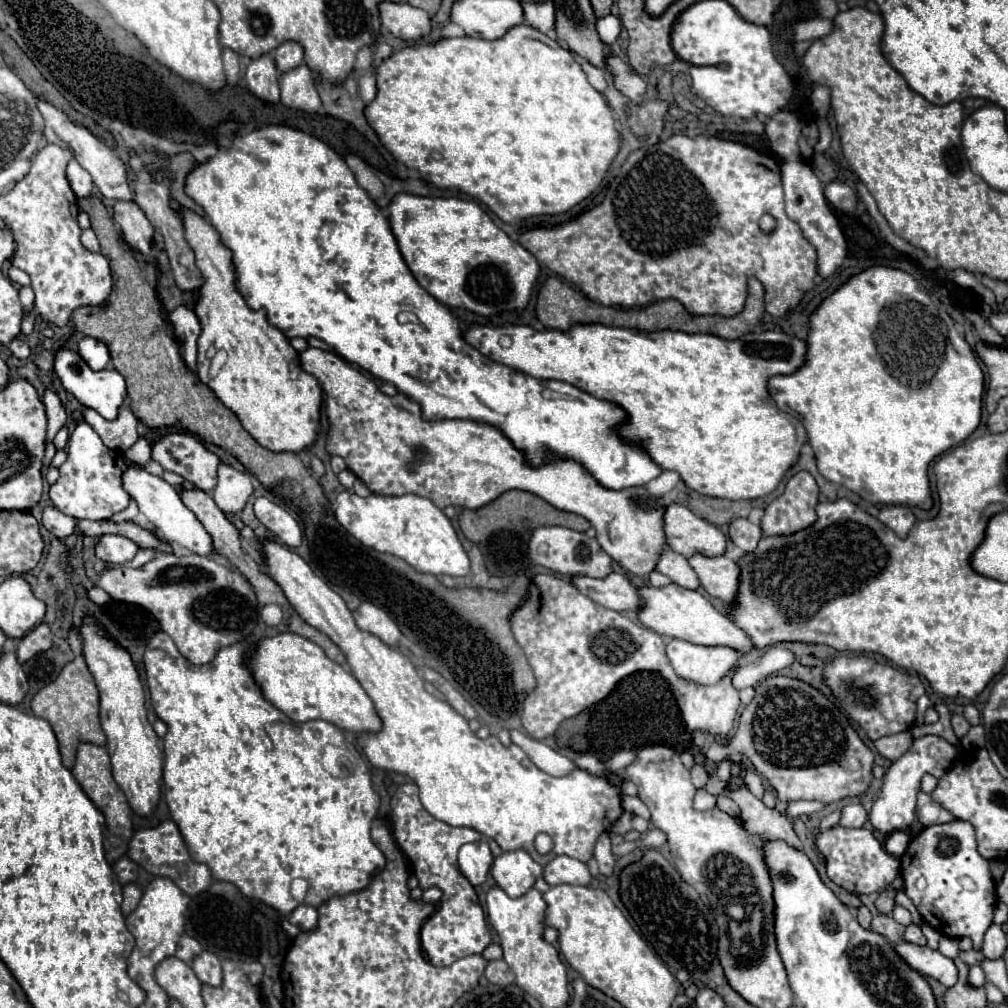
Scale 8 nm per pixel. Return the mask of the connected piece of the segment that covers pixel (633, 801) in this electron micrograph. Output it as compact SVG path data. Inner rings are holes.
M623 796L623 808L625 808L627 812L635 812L635 814L639 814L639 816L641 816L641 818L645 818L645 820L649 820L649 818L651 818L649 808L647 808L639 798Z

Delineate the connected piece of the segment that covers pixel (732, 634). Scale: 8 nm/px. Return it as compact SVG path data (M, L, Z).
M669 584L665 588L643 586L643 588L639 588L639 594L647 602L639 610L639 620L661 636L679 638L679 640L699 644L699 646L727 646L727 648L737 650L739 654L747 654L753 650L751 638L739 626L735 626L735 622L731 618L717 612L701 592L685 590L677 584Z

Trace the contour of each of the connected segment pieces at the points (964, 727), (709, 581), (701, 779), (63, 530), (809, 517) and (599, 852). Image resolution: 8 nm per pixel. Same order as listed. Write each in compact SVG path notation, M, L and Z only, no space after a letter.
M957 714L951 716L951 726L953 726L953 732L955 732L959 738L963 738L963 736L969 732L969 728L971 728L971 724L965 720L965 716L957 716Z
M721 556L721 558L689 558L689 564L693 566L693 570L697 570L697 576L701 578L701 588L707 594L721 598L731 606L735 604L741 580L741 570L737 562L729 560L727 556Z
M693 766L691 768L691 780L693 780L695 788L703 788L707 784L707 780L709 780L709 774L705 772L703 766Z
M49 506L49 508L43 510L43 526L53 536L57 536L59 540L65 540L67 536L73 534L73 530L77 526L77 520L71 518L71 516L67 516L67 514L63 514L63 512L59 512L57 508Z
M809 472L795 474L785 492L765 508L761 528L765 536L789 536L809 528L815 520L815 504L819 502L819 488Z
M601 836L597 846L595 846L595 858L599 862L599 870L603 876L613 876L613 868L615 868L615 854L611 852L611 840L609 836Z

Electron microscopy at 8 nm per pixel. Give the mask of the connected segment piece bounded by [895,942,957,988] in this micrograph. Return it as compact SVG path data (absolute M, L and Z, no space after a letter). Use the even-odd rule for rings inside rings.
M901 942L895 946L897 954L909 962L917 972L939 980L943 986L951 988L957 984L957 966L951 958L943 956L939 950L931 950L929 946L917 946L909 942Z

